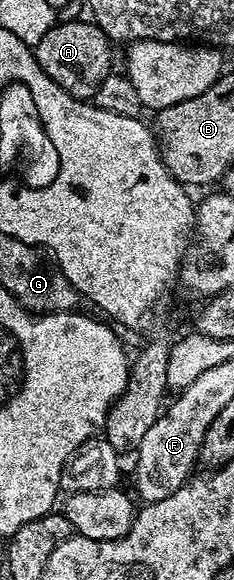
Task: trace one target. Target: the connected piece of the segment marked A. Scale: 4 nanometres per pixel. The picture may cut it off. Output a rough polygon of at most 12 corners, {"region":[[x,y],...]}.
{"region":[[94,21],[56,22],[34,44],[41,69],[74,99],[112,74]]}

